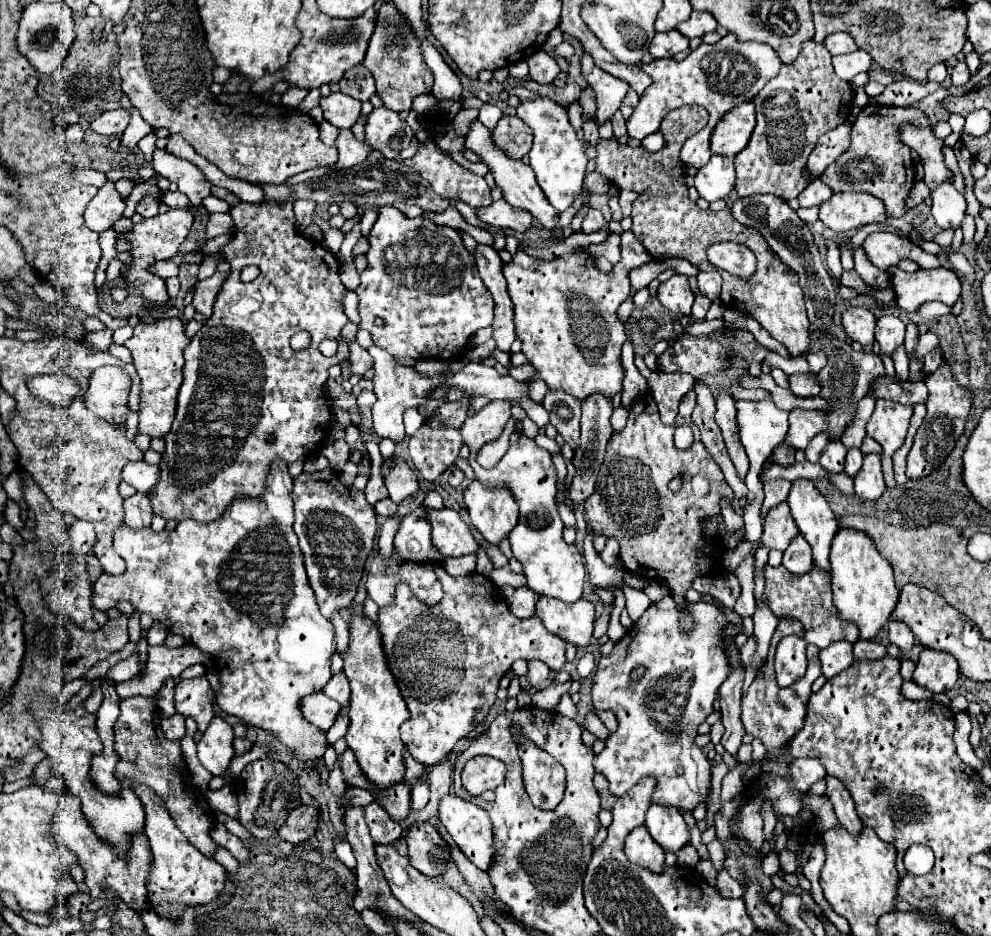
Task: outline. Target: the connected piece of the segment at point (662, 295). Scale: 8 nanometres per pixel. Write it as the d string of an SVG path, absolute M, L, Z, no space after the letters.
M675 274L673 278L661 282L659 290L657 290L657 298L669 312L673 312L677 316L691 314L693 292L689 288L687 276L683 276L683 274Z

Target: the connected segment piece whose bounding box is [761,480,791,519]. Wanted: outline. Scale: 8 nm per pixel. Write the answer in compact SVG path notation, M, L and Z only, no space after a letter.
M786 480L763 481L765 499L761 507L761 518L764 519L769 509L783 501L789 494L791 482Z

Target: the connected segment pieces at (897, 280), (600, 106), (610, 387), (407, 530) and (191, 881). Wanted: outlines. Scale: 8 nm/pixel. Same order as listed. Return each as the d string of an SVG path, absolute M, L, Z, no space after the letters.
M893 266L887 272L895 286L897 302L905 312L917 312L921 304L933 300L953 306L961 296L961 282L949 268L917 270L909 274Z
M587 54L581 58L581 74L595 94L595 102L597 102L595 122L605 124L619 110L621 100L629 90L629 84L621 82L619 78L613 78L611 74L601 72Z
M629 230L621 234L621 260L609 274L599 272L593 266L595 262L591 254L587 254L585 250L569 252L551 262L541 262L523 252L517 252L513 260L503 266L503 274L507 278L509 298L513 300L515 332L517 338L523 342L521 352L537 370L531 380L543 380L549 390L563 390L577 400L585 400L593 394L601 394L605 398L613 398L615 394L619 394L625 376L625 370L621 366L621 346L627 336L623 322L617 316L617 308L629 296L629 270L639 268L651 260L653 258Z
M417 508L401 520L401 528L395 536L395 548L401 558L411 562L423 562L427 558L441 562L443 554L431 546L431 524L425 510Z
M133 784L135 794L139 796L143 810L145 810L145 836L149 838L151 848L151 872L147 876L147 892L149 902L155 906L155 910L175 920L179 912L183 912L189 904L207 904L215 900L223 892L225 884L225 868L217 864L213 858L203 856L175 826L169 812L165 810L161 798L145 784Z

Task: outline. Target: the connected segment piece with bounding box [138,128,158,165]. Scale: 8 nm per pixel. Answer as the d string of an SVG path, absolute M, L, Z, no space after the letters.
M152 128L152 131L146 135L144 138L142 138L139 143L138 147L141 150L144 159L149 162L152 165L152 154L154 150L156 149L156 141L157 136L155 134L156 129Z

